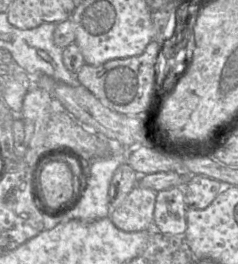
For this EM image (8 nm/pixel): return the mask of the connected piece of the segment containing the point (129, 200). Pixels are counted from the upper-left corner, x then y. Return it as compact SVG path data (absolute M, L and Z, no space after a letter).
M136 185L120 205L116 208L112 208L109 217L115 226L122 231L134 232L152 230L156 197L156 191Z

